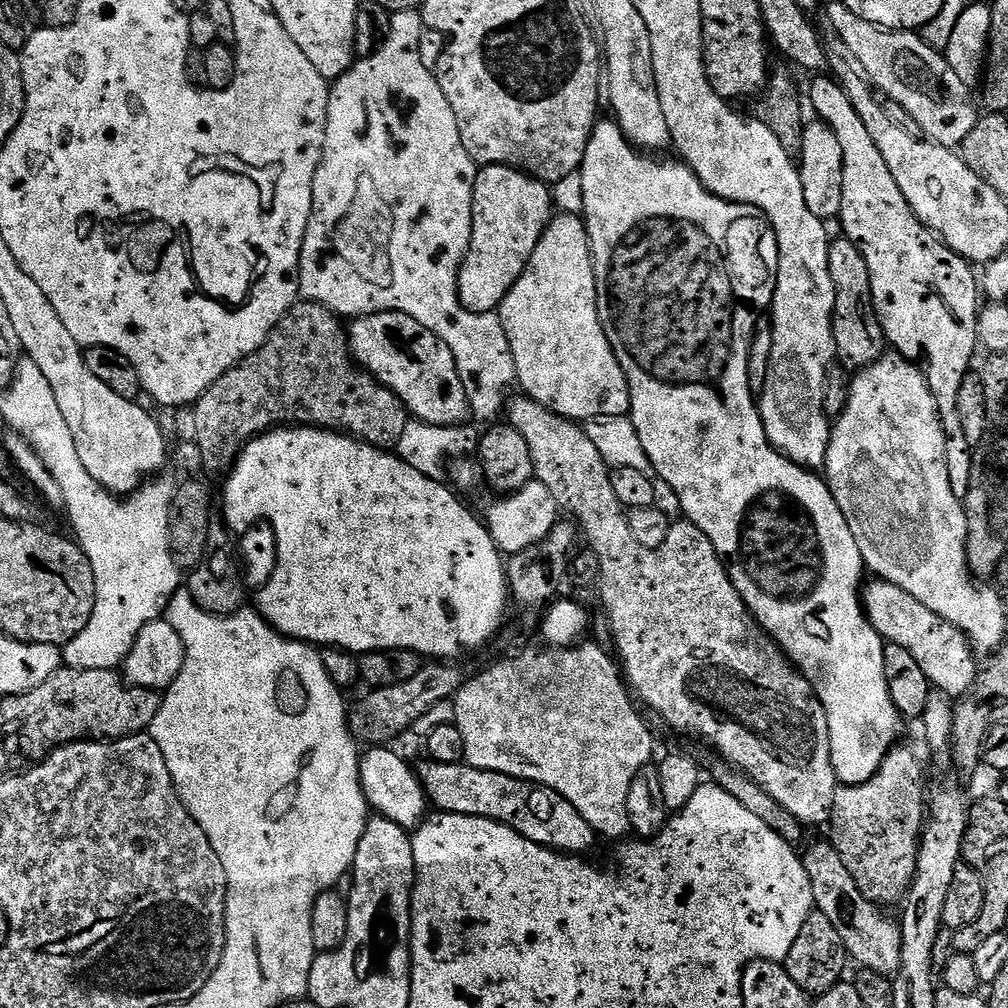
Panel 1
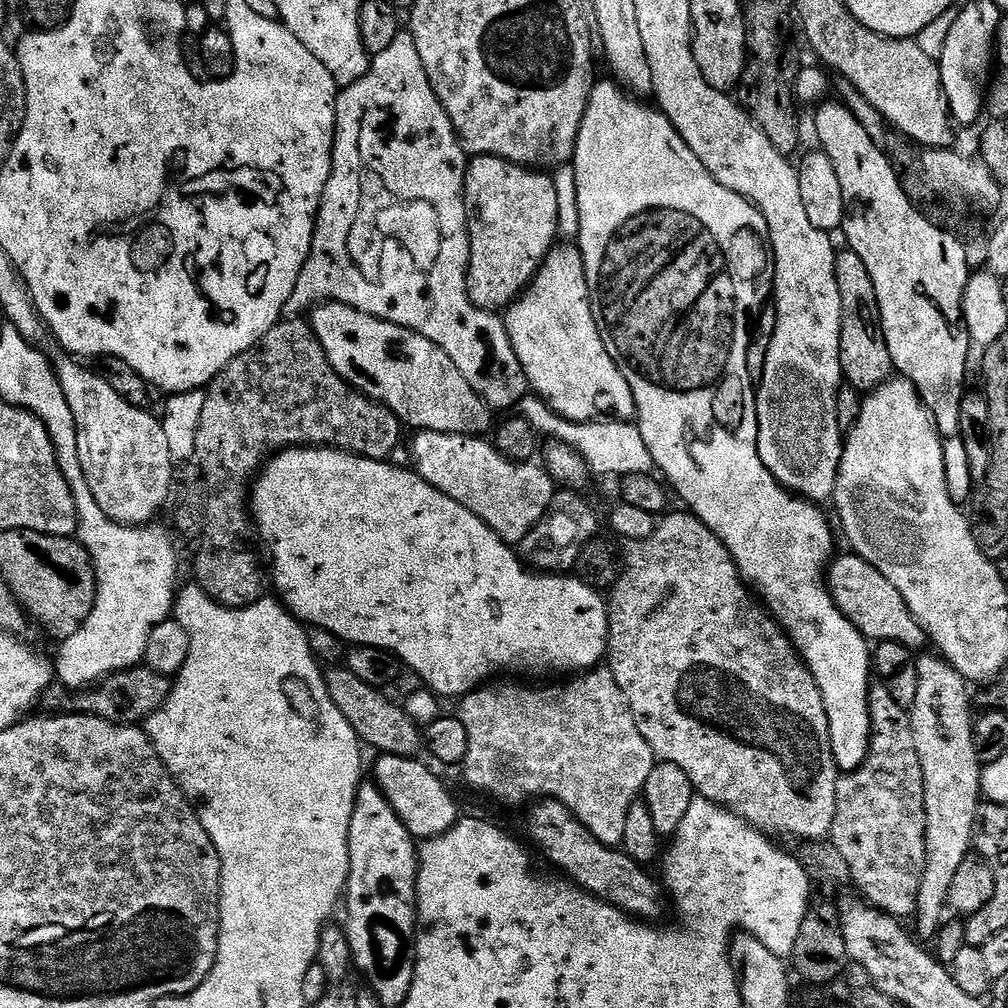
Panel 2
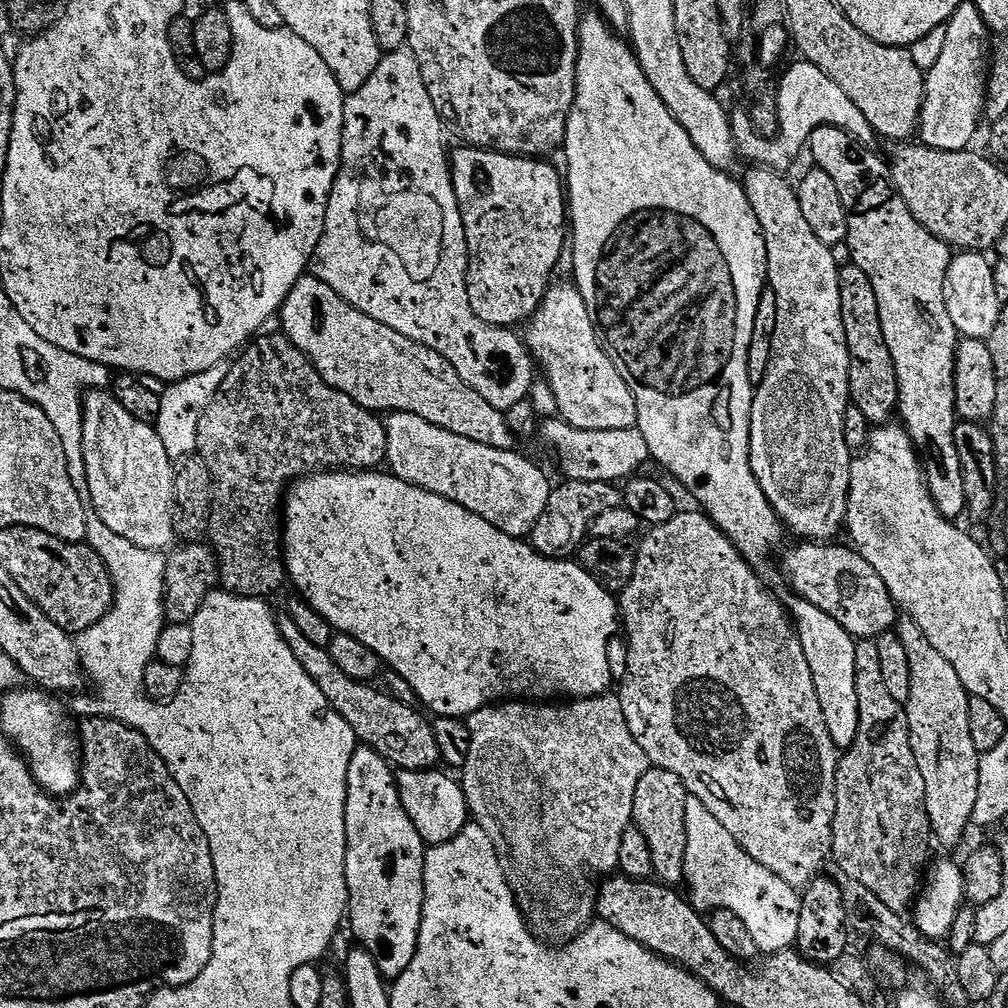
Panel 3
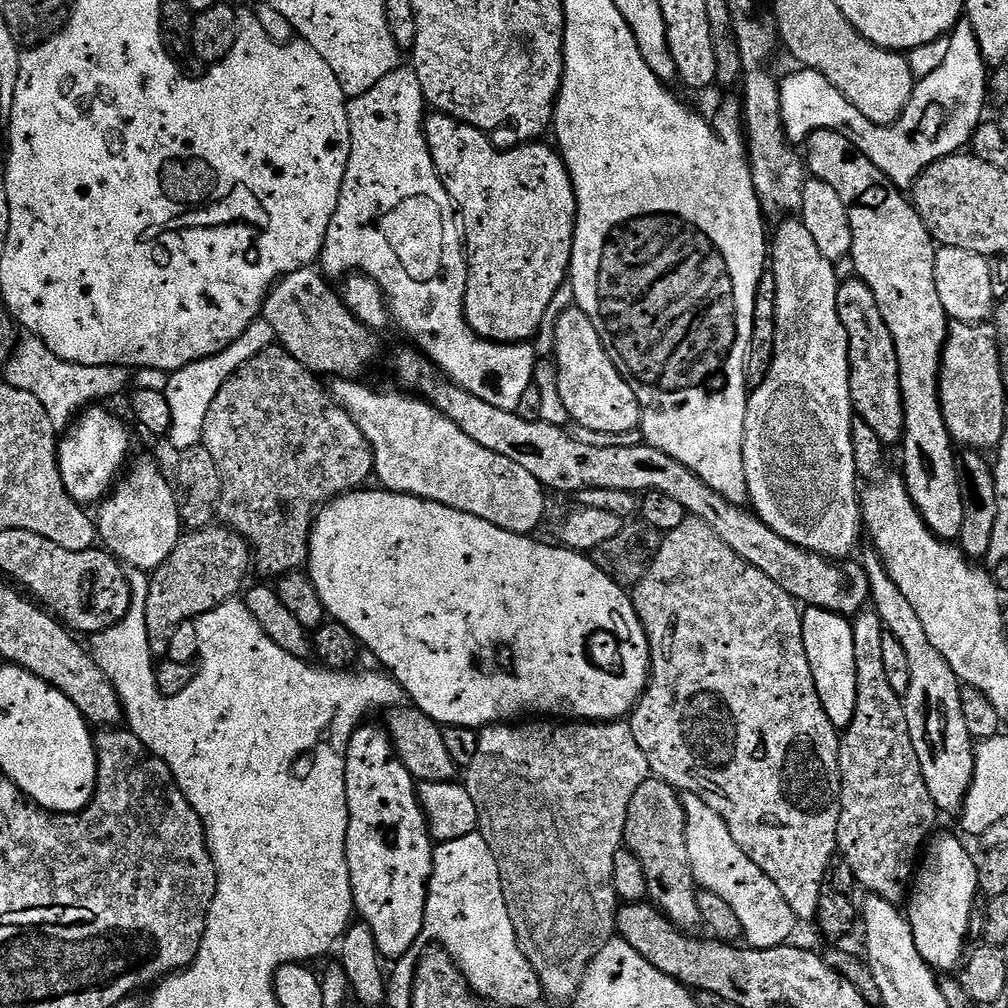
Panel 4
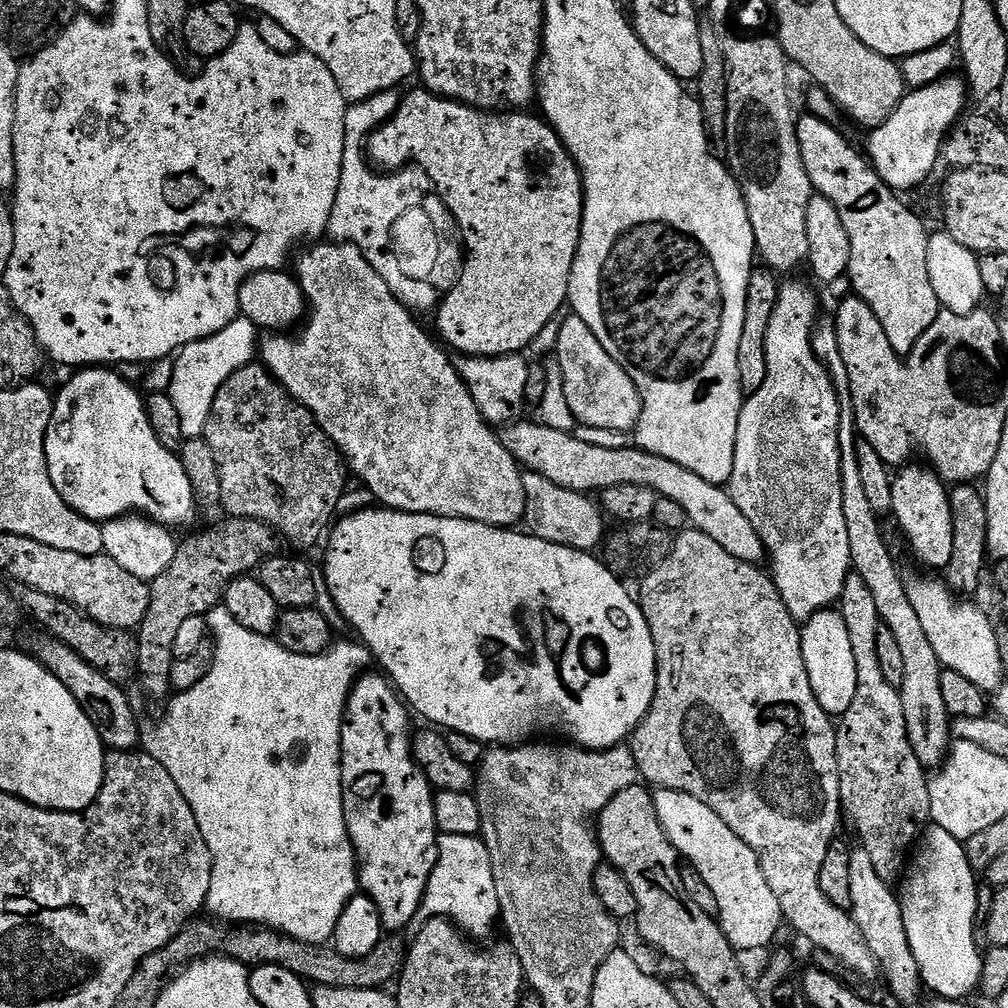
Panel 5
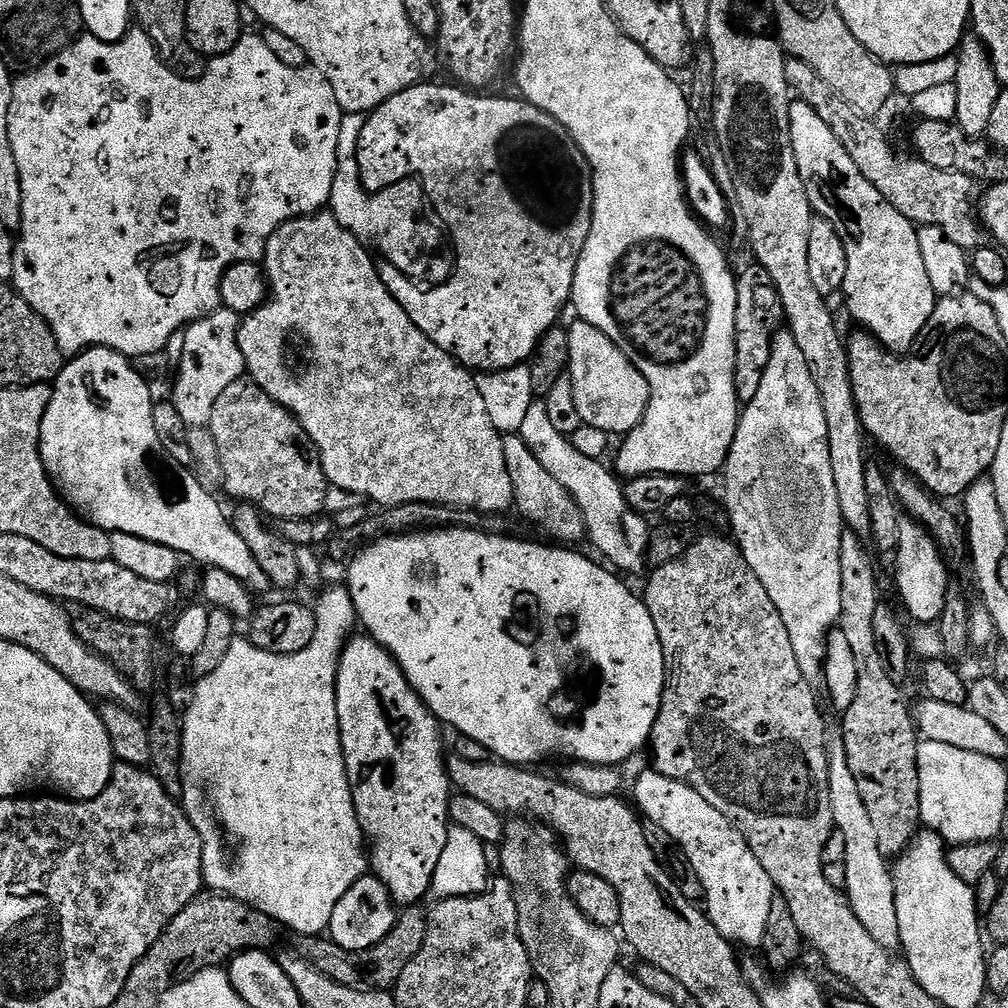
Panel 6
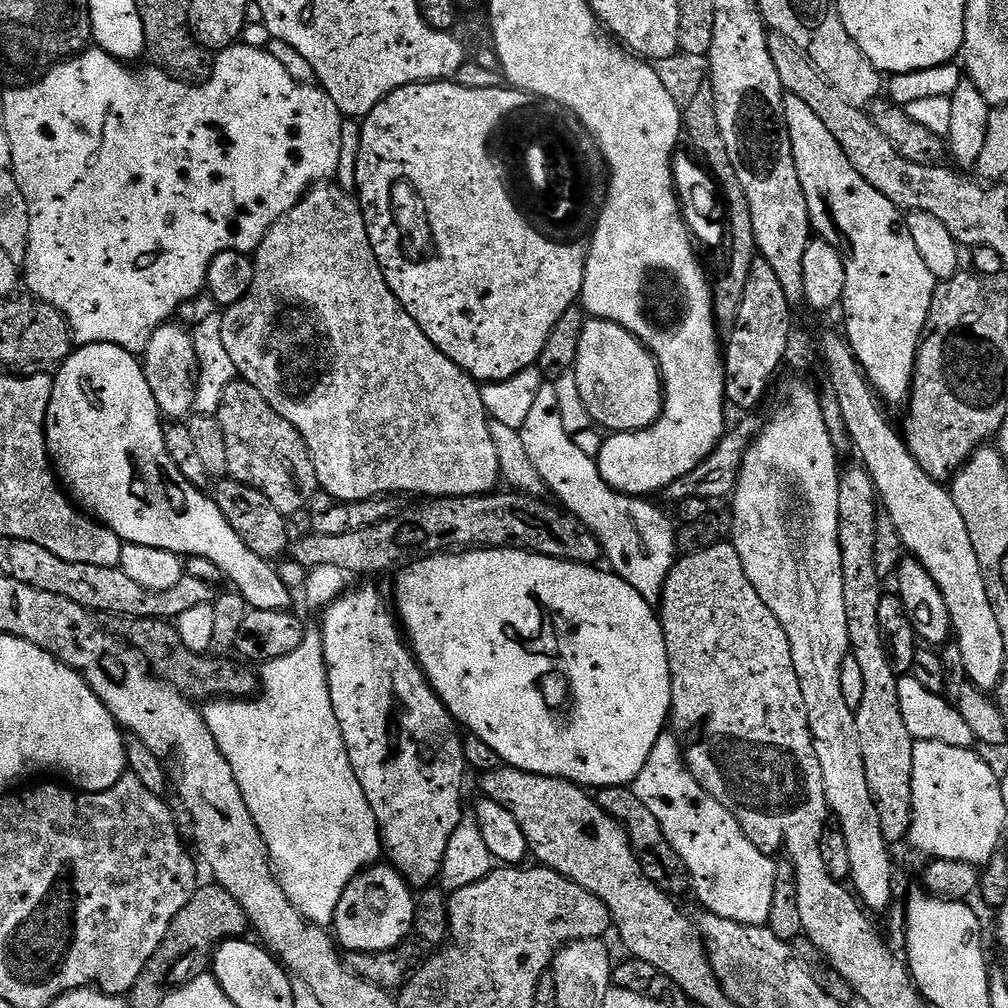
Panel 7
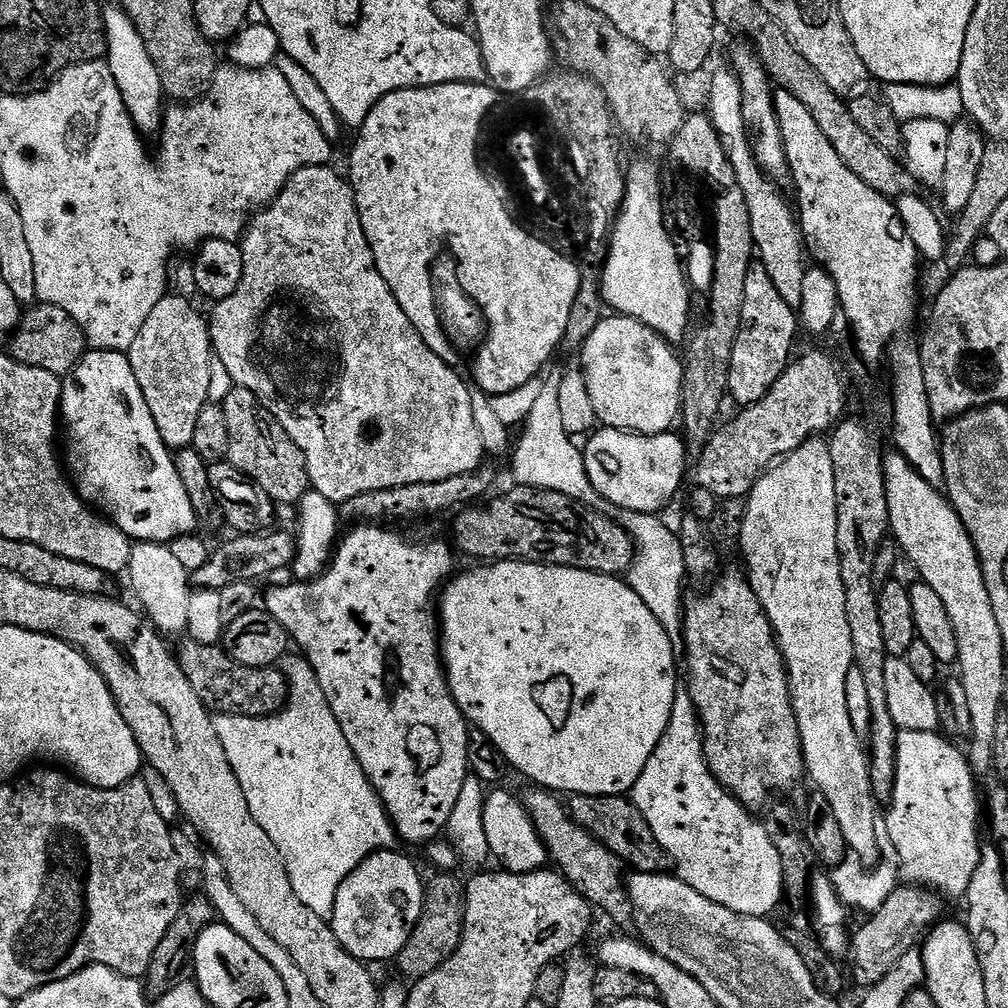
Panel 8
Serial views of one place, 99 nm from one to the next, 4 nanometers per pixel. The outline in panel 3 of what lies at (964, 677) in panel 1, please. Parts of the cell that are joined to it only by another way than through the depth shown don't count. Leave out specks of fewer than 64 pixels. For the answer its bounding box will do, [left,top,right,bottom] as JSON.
[784,542,898,640]

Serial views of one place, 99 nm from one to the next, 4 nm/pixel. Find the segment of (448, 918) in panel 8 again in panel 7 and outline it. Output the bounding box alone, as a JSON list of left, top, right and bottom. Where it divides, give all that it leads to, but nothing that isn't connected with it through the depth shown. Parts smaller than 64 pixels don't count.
[346,886,448,990]

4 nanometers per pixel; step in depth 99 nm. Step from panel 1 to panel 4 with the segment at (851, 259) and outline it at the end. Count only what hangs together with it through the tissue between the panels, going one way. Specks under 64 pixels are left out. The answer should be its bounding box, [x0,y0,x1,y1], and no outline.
[838,278,904,446]

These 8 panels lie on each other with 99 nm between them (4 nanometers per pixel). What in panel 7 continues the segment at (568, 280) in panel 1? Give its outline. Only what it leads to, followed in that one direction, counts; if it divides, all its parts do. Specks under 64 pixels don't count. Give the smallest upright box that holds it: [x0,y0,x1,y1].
[574,319,664,433]

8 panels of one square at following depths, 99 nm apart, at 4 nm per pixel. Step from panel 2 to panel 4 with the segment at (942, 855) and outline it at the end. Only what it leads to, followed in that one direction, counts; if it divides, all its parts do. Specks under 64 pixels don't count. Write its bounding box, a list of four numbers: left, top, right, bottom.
[862,550,976,813]

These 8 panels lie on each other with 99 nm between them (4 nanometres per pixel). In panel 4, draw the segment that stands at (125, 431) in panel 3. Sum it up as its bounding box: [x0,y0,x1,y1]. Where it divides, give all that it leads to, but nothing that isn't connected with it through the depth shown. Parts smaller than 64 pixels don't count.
[95,460,182,570]

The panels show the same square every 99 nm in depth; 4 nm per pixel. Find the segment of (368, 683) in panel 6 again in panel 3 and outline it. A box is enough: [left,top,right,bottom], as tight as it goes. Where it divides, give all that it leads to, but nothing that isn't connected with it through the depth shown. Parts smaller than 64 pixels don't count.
[346,746,426,981]

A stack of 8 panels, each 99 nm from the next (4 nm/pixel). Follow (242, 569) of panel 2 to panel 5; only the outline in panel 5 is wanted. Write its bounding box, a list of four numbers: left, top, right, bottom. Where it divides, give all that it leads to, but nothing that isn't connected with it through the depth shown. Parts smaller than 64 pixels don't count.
[202,362,350,548]

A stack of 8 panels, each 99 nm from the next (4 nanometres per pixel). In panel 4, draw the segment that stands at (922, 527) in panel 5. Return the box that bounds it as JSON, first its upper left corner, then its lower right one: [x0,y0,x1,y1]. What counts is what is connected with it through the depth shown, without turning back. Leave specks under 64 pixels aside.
[902,415,963,542]

